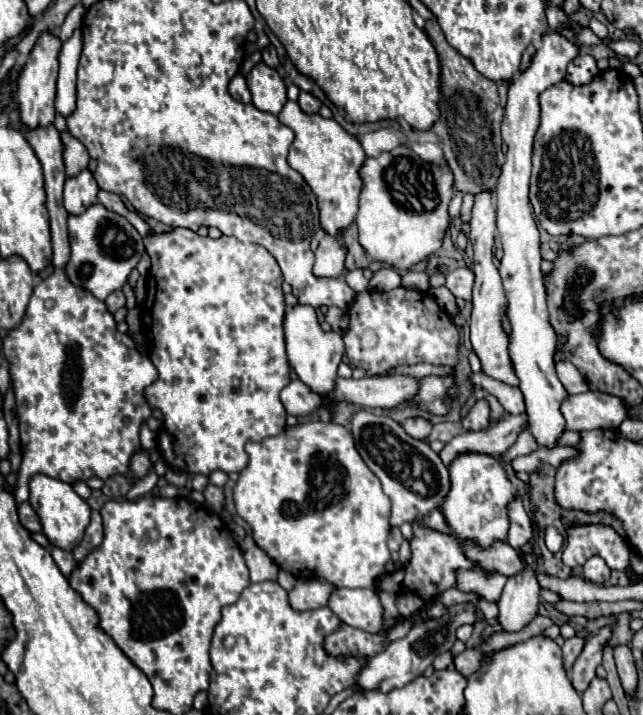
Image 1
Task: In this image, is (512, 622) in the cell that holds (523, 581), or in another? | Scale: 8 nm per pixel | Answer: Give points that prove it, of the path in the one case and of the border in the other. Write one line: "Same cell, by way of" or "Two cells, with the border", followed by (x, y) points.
Same cell, by way of (518, 602)

